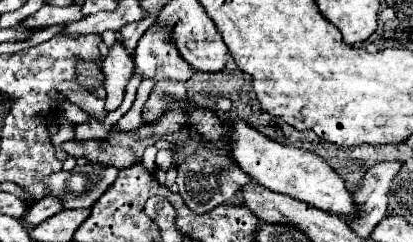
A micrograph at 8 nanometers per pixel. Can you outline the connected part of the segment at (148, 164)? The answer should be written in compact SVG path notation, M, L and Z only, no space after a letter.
M149 145L144 150L144 153L141 157L141 164L152 174L156 172L155 158L156 158L157 152L158 150L154 145Z

